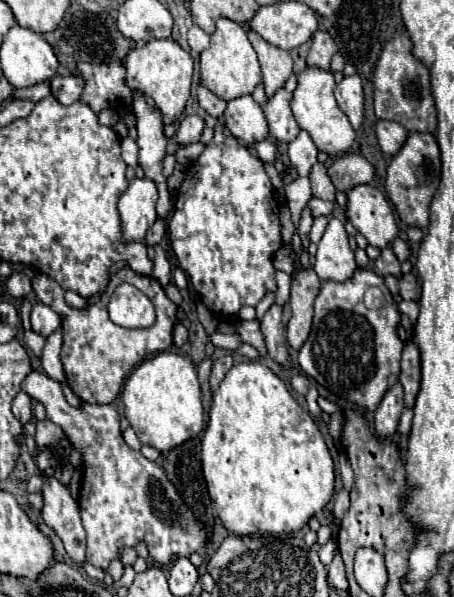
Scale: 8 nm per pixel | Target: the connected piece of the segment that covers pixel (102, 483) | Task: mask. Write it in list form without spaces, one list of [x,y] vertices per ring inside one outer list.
[[[32,371],[24,379],[22,391],[44,403],[48,419],[64,431],[70,445],[82,455],[84,475],[78,505],[88,533],[88,563],[108,569],[110,561],[120,559],[122,549],[136,547],[140,541],[146,543],[150,557],[160,565],[170,563],[174,557],[190,557],[206,547],[206,525],[184,505],[164,469],[124,443],[116,405],[82,403],[80,407],[72,407],[64,399],[60,383],[38,371]]]

